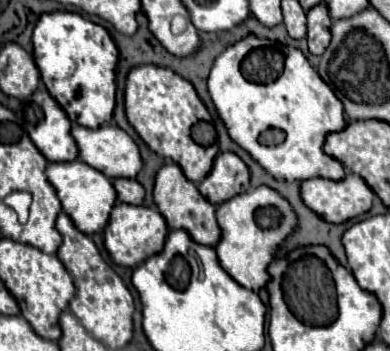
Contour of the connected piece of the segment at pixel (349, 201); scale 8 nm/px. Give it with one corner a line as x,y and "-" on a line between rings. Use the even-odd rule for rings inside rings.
348,173
340,181
308,179
302,183
302,201
328,223
346,223
372,207
374,191
366,181

